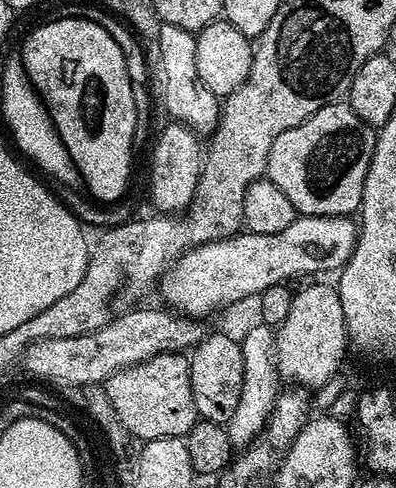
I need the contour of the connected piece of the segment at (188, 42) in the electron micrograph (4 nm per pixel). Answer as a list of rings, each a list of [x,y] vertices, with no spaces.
[[[161,23],[161,32],[157,35],[157,59],[161,62],[161,95],[165,98],[165,111],[170,120],[176,121],[189,128],[198,137],[212,136],[217,130],[217,122],[221,120],[222,100],[212,95],[199,81],[199,69],[195,69],[195,45],[197,36],[192,31],[179,29],[170,23]]]

